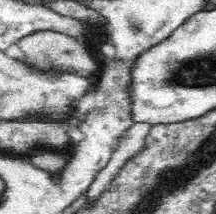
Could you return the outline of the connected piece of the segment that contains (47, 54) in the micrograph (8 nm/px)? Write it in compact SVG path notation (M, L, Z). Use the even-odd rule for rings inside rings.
M37 32L21 38L17 44L31 58L27 64L35 64L43 70L55 68L87 78L101 70L97 58L73 36L59 32Z

